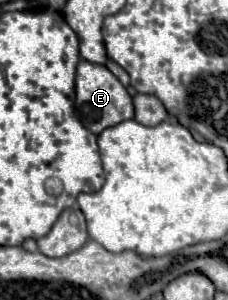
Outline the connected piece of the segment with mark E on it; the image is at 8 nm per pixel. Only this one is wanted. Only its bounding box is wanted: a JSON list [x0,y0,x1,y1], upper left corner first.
[76,61,134,135]

